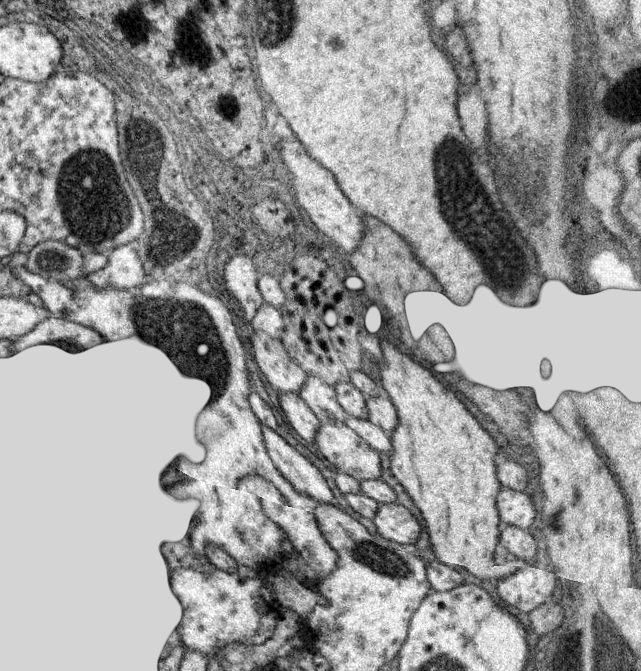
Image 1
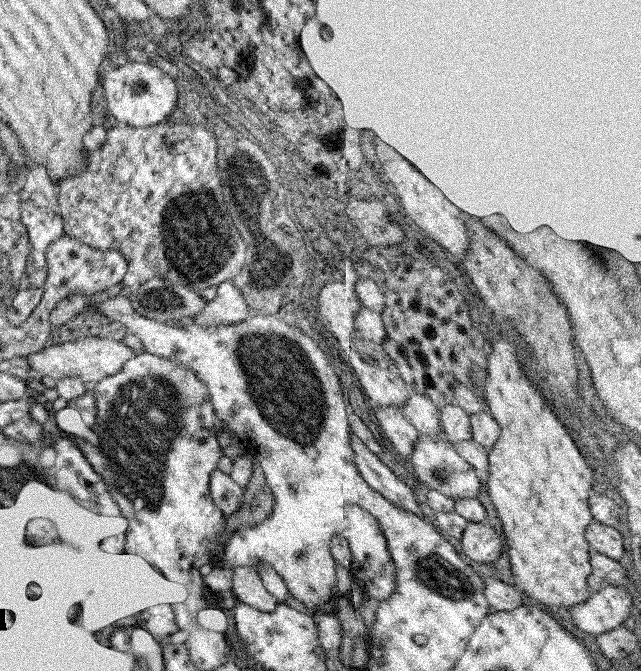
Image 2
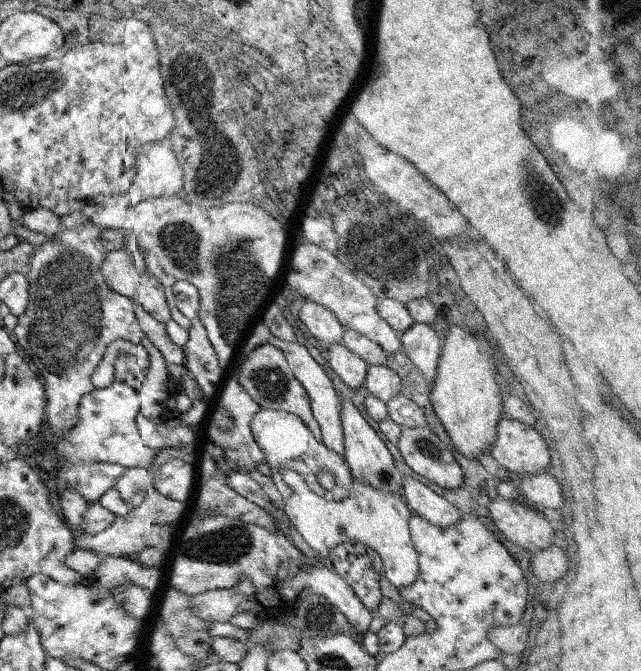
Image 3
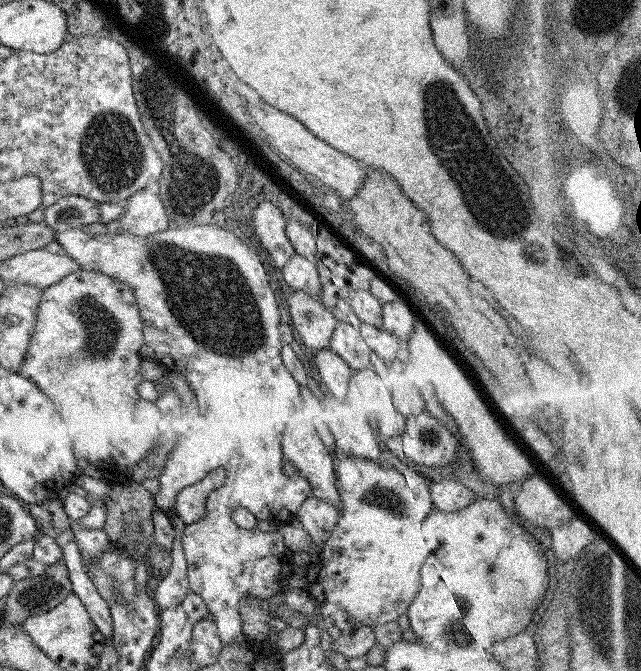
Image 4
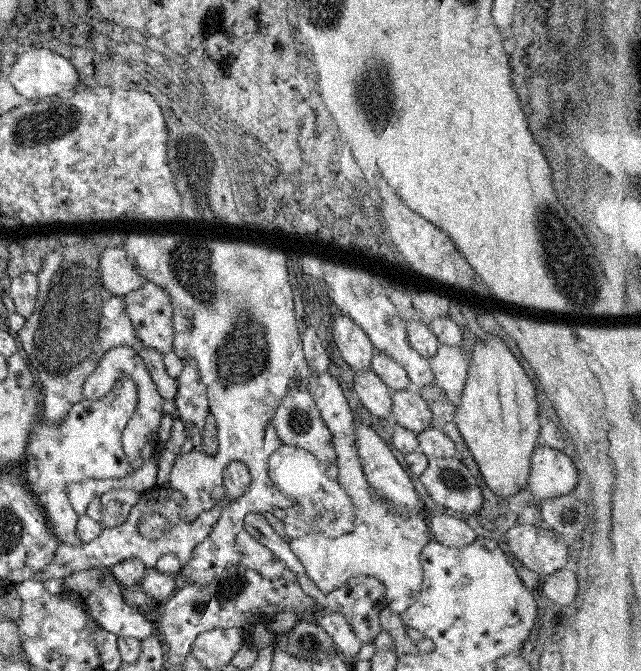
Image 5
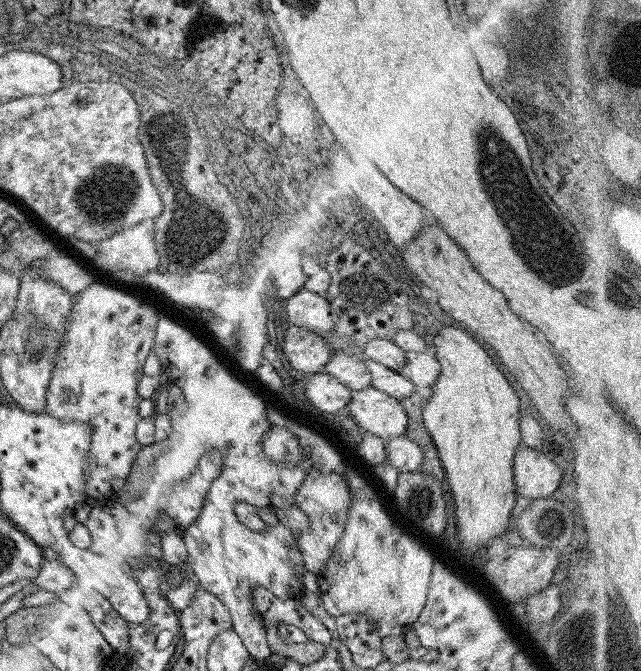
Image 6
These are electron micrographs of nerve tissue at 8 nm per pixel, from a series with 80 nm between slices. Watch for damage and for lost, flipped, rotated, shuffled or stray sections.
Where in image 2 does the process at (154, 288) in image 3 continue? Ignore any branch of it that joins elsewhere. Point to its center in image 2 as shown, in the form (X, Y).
(154, 439)

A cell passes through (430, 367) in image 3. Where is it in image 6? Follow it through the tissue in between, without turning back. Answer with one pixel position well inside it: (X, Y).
(422, 369)

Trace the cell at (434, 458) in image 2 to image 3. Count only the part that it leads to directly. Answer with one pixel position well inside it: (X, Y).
(380, 381)

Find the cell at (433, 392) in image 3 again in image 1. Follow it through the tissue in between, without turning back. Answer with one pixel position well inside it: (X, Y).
(443, 459)

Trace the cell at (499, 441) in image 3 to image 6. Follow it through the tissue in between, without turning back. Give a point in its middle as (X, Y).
(533, 474)

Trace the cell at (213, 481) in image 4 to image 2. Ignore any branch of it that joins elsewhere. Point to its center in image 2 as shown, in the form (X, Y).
(246, 587)

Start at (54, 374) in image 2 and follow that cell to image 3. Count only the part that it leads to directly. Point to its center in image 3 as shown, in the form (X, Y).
(119, 271)

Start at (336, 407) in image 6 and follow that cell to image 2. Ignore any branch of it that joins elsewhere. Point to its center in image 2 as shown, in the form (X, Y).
(400, 432)

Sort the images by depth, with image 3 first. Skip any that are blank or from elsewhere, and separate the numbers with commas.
3, 5, 6, 4, 1, 2

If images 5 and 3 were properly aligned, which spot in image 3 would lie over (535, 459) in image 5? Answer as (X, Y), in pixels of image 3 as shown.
(507, 431)

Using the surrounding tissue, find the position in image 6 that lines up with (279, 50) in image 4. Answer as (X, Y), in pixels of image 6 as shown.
(349, 72)

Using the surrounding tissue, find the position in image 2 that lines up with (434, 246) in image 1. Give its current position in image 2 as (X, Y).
(559, 278)

